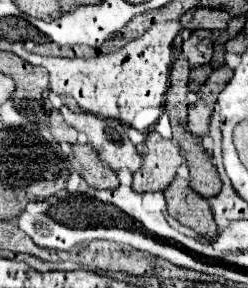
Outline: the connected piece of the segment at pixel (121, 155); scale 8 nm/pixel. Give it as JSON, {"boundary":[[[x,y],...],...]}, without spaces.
{"boundary":[[[61,106],[63,120],[79,132],[85,132],[89,144],[97,150],[99,158],[115,172],[127,168],[135,172],[141,166],[141,156],[137,148],[127,138],[127,126],[119,120],[99,118],[95,114],[75,114],[67,106]]]}

